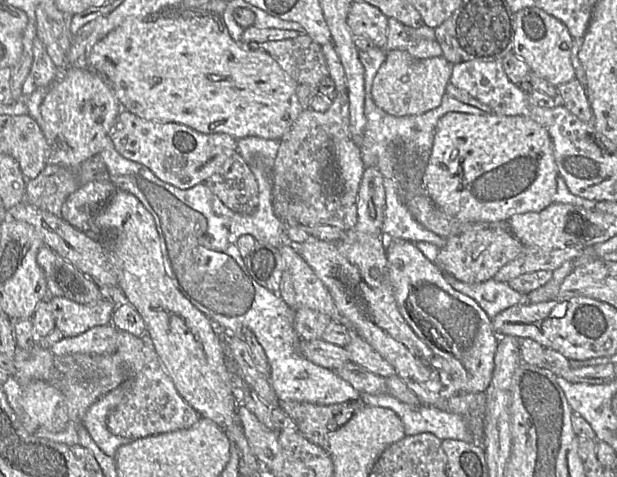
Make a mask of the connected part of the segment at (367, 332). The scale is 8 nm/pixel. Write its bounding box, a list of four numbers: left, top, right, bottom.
[297,166,464,407]

